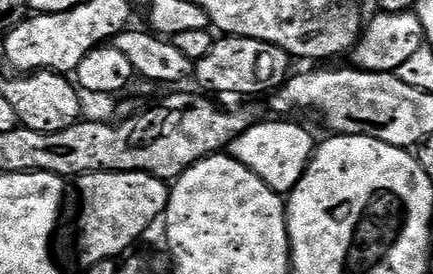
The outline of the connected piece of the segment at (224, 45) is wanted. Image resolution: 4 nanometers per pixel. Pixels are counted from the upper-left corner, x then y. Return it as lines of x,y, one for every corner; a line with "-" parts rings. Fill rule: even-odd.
223,36
216,39
205,58
194,61
193,80
196,80
204,88
200,89
207,94
220,92
223,96
231,96
236,92
239,96
259,96
267,91
274,94
292,75
291,64
292,57
288,56
285,50
281,50
281,46
273,46
257,38

